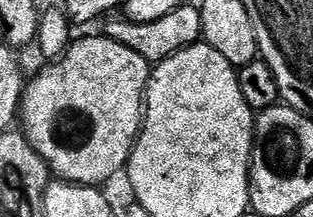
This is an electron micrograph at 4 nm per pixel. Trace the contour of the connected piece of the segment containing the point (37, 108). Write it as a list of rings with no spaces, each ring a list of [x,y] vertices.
[[[98,34],[98,36],[89,36],[86,40],[80,40],[80,38],[74,39],[59,62],[49,62],[44,66],[46,68],[30,84],[28,81],[24,85],[19,109],[20,127],[23,129],[27,139],[29,139],[30,146],[44,158],[45,163],[49,166],[50,173],[58,181],[68,182],[70,184],[84,184],[86,186],[104,185],[104,180],[111,179],[120,168],[122,171],[128,165],[129,156],[133,153],[133,145],[136,144],[137,136],[141,133],[143,113],[145,111],[145,89],[149,87],[149,78],[151,75],[149,60],[143,58],[143,54],[135,54],[135,50],[131,50],[127,46],[115,42],[110,36]]]

